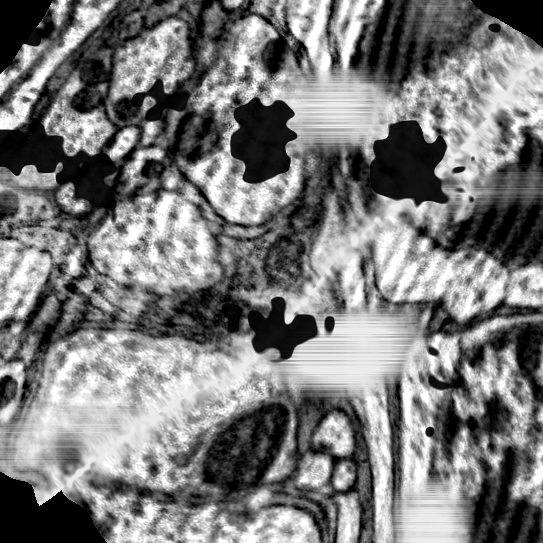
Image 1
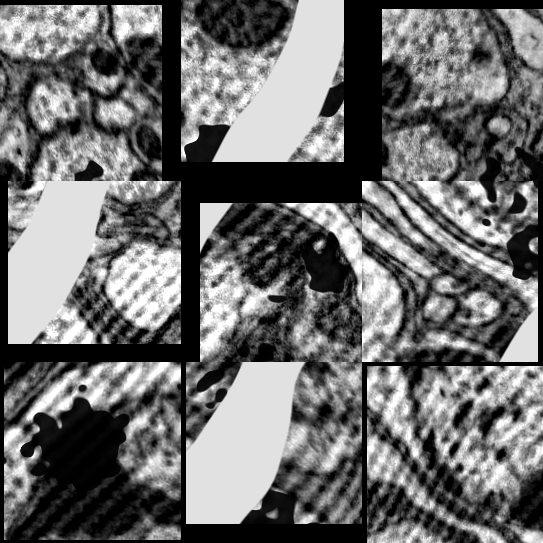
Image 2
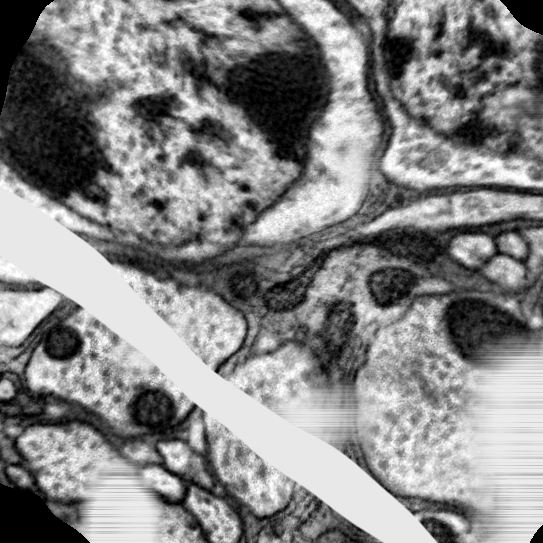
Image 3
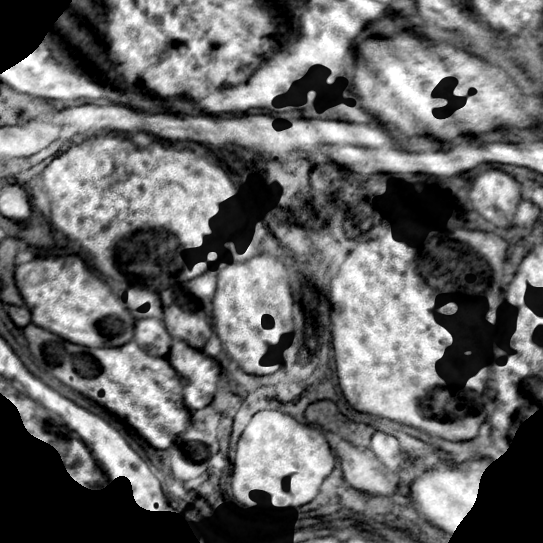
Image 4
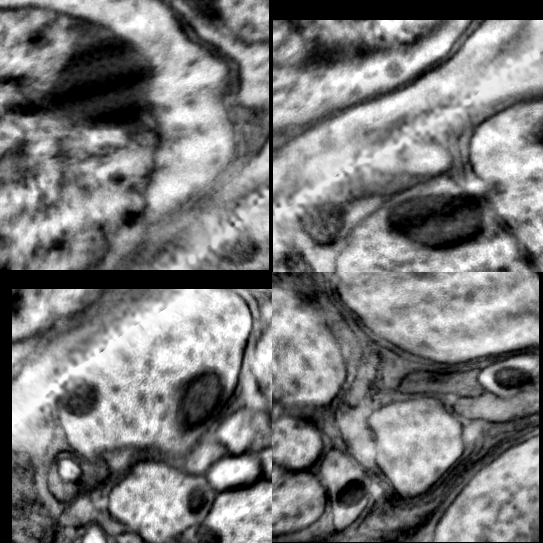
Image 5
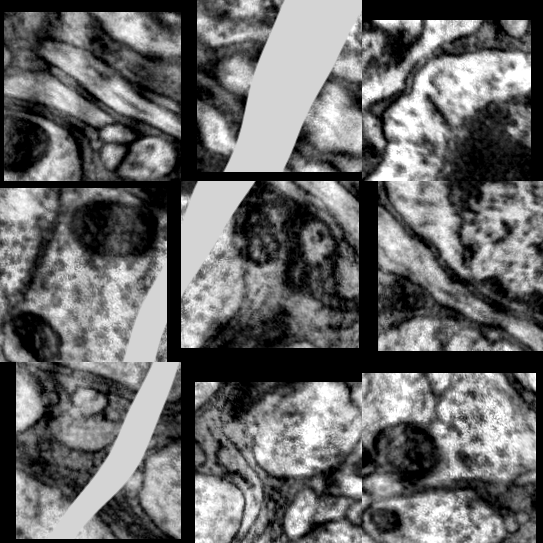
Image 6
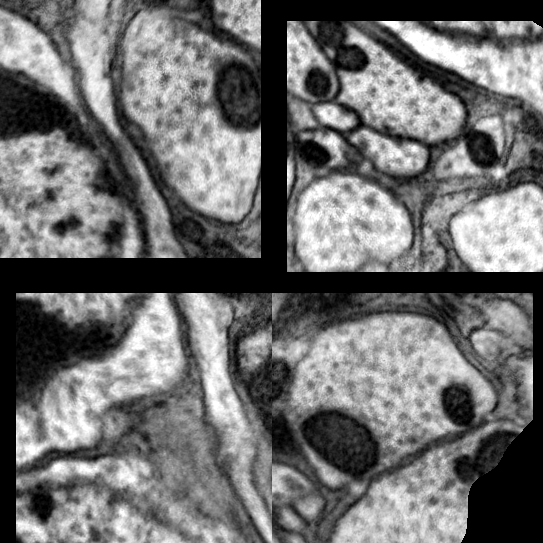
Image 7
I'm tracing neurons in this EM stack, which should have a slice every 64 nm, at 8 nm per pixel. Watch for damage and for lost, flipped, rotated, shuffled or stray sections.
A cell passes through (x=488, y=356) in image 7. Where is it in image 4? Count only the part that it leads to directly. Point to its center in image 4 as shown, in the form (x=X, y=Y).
(x=383, y=446)

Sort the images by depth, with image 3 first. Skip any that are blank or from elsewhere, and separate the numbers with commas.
3, 5, 1, 2, 7, 6, 4

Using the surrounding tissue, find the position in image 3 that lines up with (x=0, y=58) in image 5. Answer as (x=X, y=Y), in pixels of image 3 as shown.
(x=203, y=6)

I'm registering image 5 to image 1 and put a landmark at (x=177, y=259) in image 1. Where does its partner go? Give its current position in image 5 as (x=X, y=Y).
(x=288, y=325)

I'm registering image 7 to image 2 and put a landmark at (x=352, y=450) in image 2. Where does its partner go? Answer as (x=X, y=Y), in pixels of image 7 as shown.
(x=129, y=454)

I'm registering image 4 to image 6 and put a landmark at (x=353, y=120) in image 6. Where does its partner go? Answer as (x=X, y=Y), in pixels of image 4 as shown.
(x=416, y=74)

